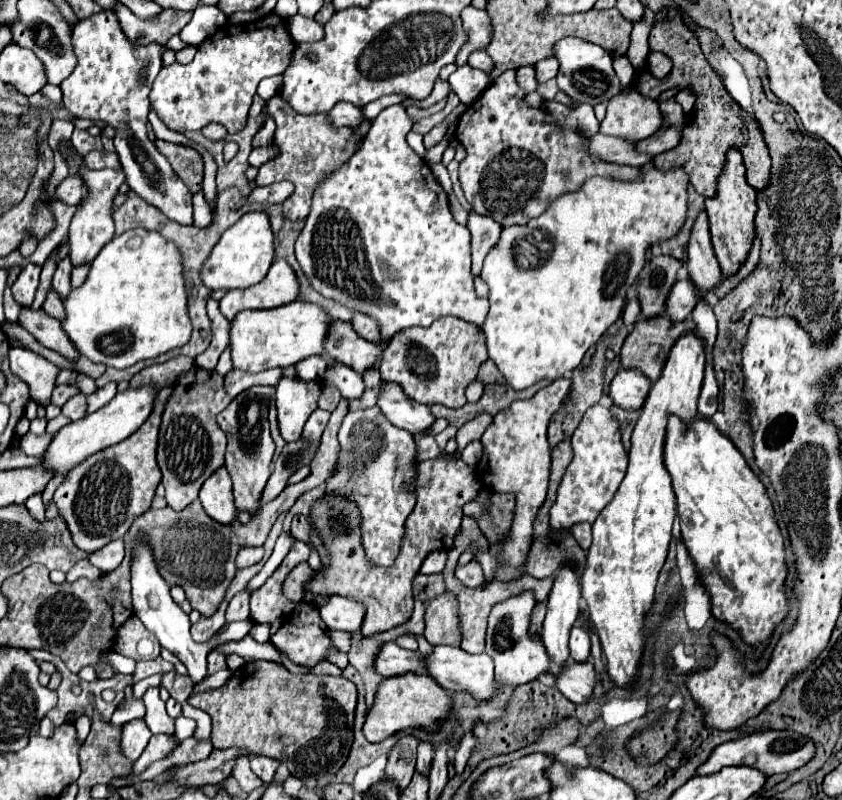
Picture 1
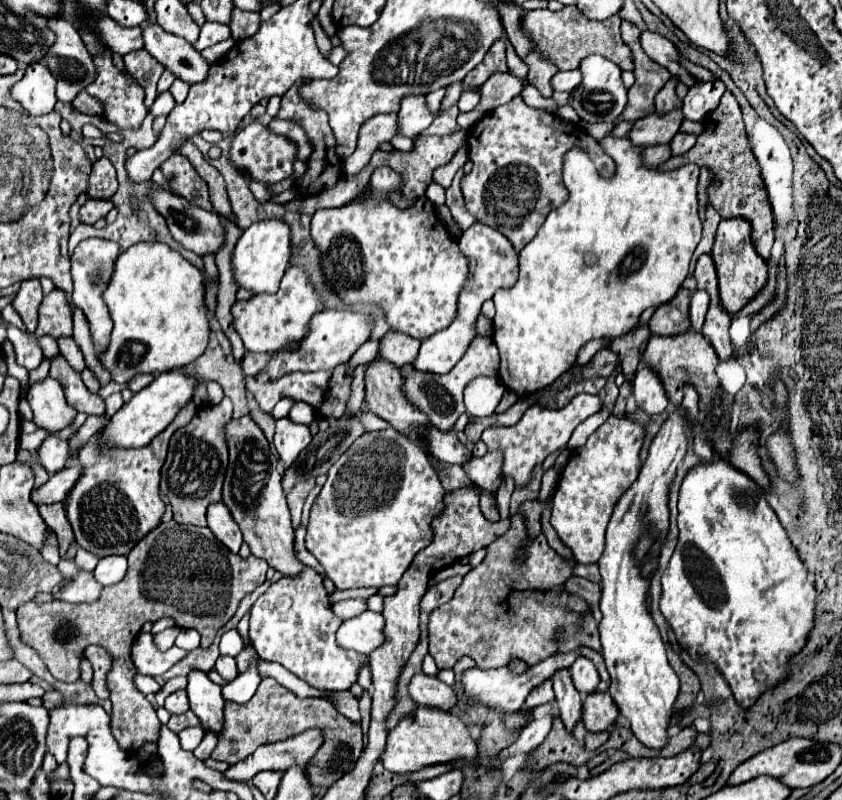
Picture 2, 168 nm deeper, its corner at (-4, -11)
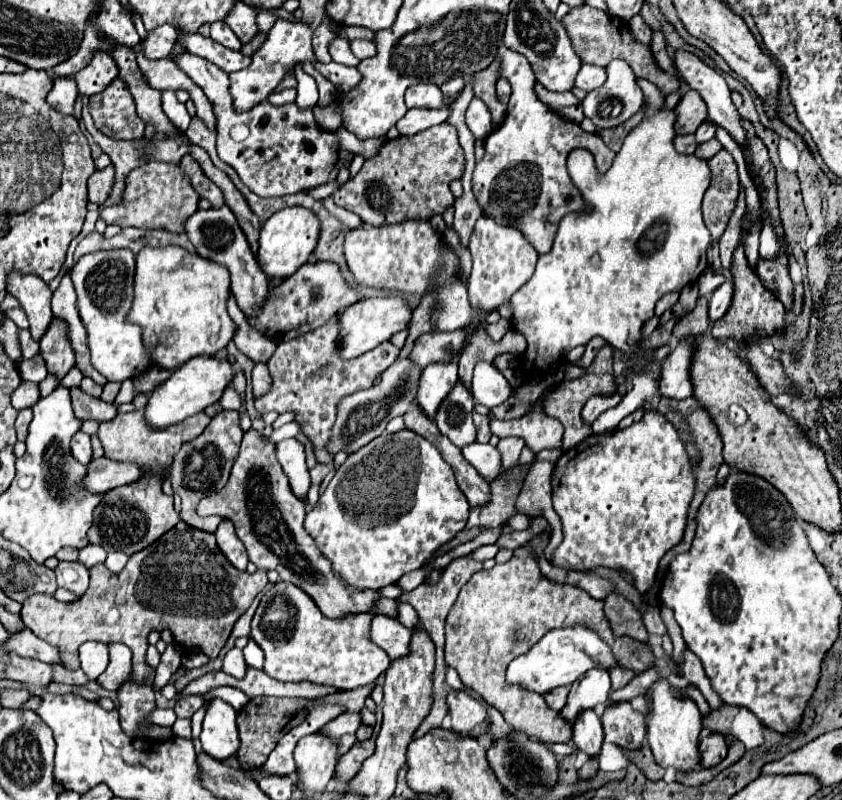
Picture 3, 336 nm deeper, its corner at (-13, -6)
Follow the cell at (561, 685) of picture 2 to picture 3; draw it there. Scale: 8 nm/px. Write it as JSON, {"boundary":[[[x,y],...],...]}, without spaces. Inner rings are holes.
{"boundary":[[[584,711],[574,721],[574,745],[584,751],[588,757],[598,757],[604,741],[602,723],[594,711]]]}

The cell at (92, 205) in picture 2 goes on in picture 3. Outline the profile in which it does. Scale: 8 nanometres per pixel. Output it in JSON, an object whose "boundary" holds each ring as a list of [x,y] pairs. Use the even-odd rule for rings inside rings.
{"boundary":[[[150,161],[135,168],[127,176],[126,189],[119,205],[102,209],[100,217],[106,225],[138,227],[138,229],[166,229],[170,233],[184,233],[184,221],[198,209],[200,195],[194,191],[190,179],[180,171],[180,165]]]}

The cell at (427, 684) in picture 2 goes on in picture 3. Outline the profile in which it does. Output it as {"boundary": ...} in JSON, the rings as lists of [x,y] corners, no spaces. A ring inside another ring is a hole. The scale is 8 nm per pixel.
{"boundary":[[[450,691],[448,709],[452,719],[452,729],[456,733],[468,733],[488,717],[486,707],[464,691]]]}

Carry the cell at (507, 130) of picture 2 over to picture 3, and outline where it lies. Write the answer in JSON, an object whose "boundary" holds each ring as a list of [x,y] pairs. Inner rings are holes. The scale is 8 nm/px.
{"boundary":[[[502,45],[498,49],[498,57],[502,59],[502,65],[500,65],[502,77],[506,77],[512,85],[512,95],[508,101],[508,111],[506,111],[504,123],[486,139],[486,153],[484,153],[482,161],[476,163],[476,169],[472,175],[474,195],[476,195],[478,205],[484,209],[484,213],[488,217],[492,217],[498,225],[510,225],[510,227],[520,229],[538,253],[546,253],[546,251],[550,251],[550,247],[554,243],[554,235],[558,231],[560,219],[568,213],[588,211],[580,191],[572,183],[568,169],[566,169],[566,159],[568,159],[570,151],[572,149],[588,149],[596,159],[598,173],[606,173],[610,169],[610,165],[614,161],[614,153],[604,145],[604,141],[598,135],[584,133],[578,123],[574,123],[570,119],[566,121],[564,117],[560,117],[556,111],[546,107],[536,97],[536,93],[532,89],[536,79],[534,79],[532,67],[524,55],[510,51],[508,47]]]}

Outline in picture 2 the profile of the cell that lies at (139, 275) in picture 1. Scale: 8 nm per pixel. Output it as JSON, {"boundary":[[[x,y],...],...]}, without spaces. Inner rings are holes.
{"boundary":[[[137,242],[121,252],[115,260],[113,276],[103,292],[103,300],[113,320],[109,344],[97,354],[99,362],[107,368],[115,382],[129,382],[133,376],[149,372],[161,374],[197,360],[209,340],[209,318],[205,308],[205,276],[177,250],[161,242]]]}

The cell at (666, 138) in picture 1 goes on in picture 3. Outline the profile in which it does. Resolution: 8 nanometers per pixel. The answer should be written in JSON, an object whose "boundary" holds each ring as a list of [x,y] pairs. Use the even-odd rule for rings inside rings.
{"boundary":[[[702,123],[700,127],[698,127],[698,131],[694,133],[696,135],[696,141],[698,143],[704,143],[704,141],[710,141],[710,139],[714,139],[714,135],[716,135],[716,127],[714,127],[714,123]]]}

